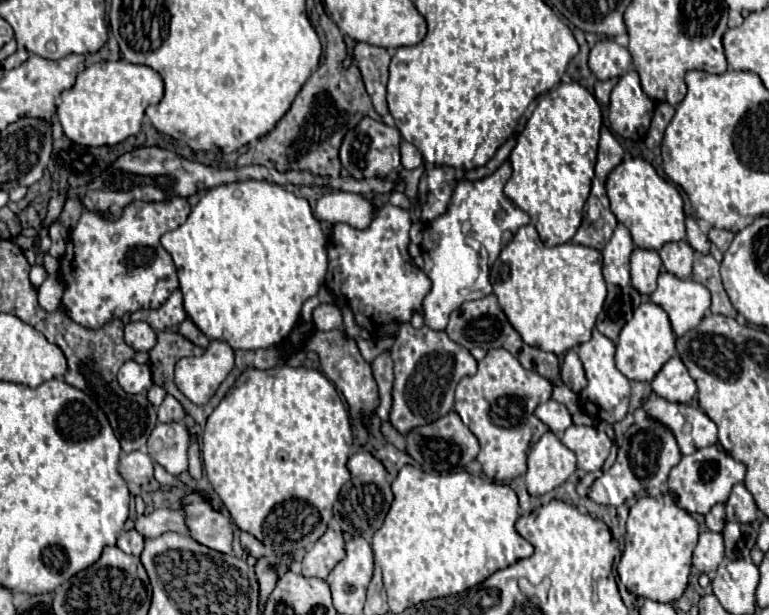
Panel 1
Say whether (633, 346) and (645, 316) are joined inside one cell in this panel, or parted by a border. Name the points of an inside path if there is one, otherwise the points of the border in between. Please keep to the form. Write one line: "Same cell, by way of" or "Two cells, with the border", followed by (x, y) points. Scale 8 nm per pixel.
Same cell, by way of (646, 335)

